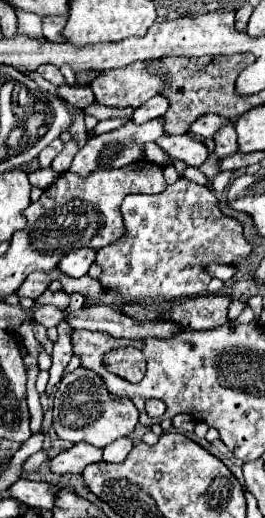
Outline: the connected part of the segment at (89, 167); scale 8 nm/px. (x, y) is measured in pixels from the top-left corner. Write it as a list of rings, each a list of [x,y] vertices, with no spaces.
[[[163,117],[159,119],[151,119],[147,123],[141,123],[137,125],[133,119],[129,119],[125,125],[121,125],[119,129],[113,129],[109,133],[103,133],[103,135],[97,135],[97,137],[91,137],[87,141],[87,145],[83,149],[79,149],[79,153],[75,155],[69,171],[73,173],[79,173],[79,175],[87,175],[95,169],[115,169],[115,167],[125,167],[133,161],[139,161],[143,157],[143,145],[149,143],[149,141],[157,141],[159,137],[165,137],[165,127],[163,127]]]

